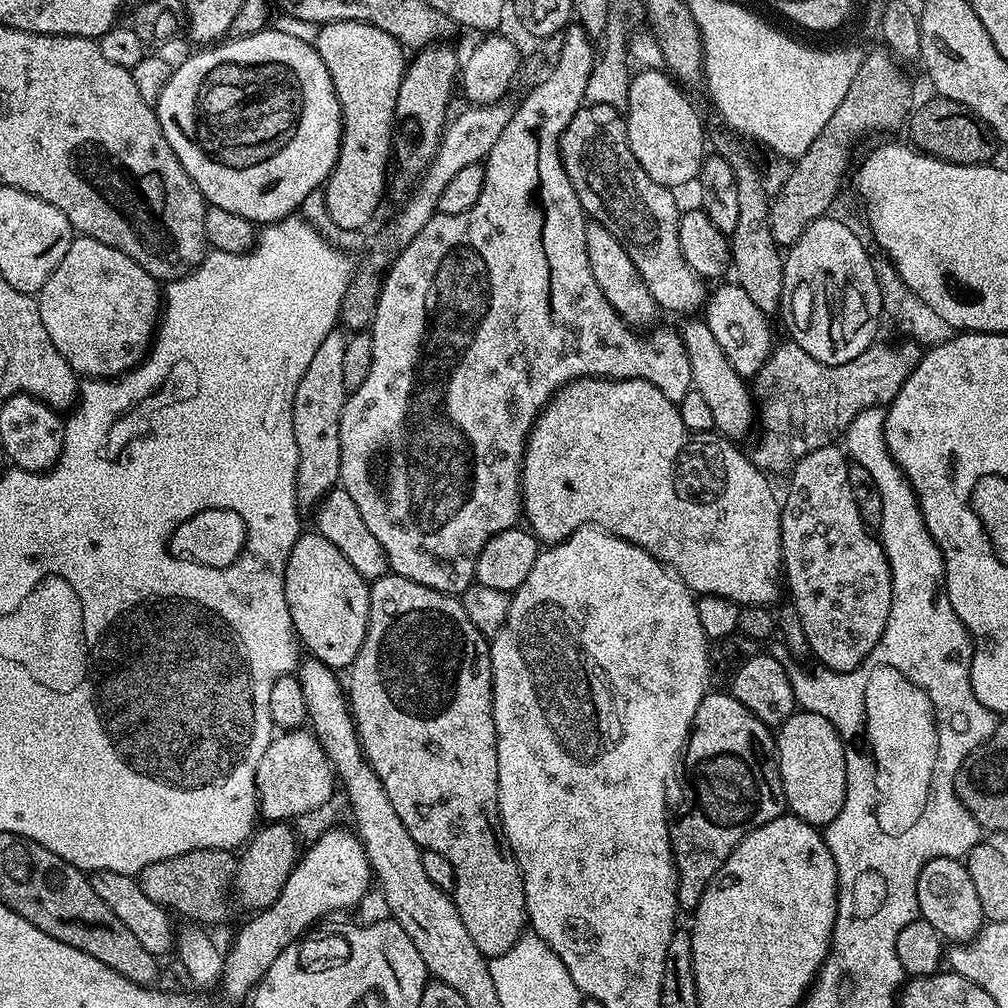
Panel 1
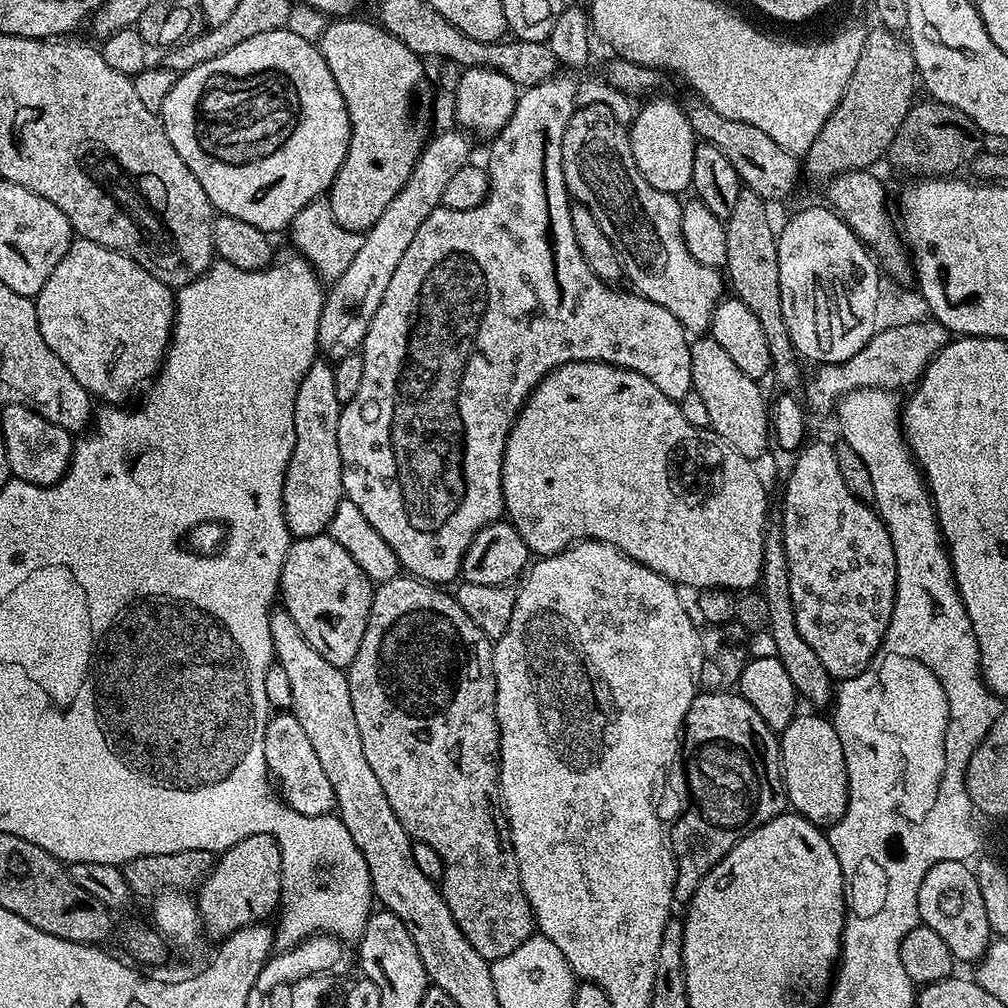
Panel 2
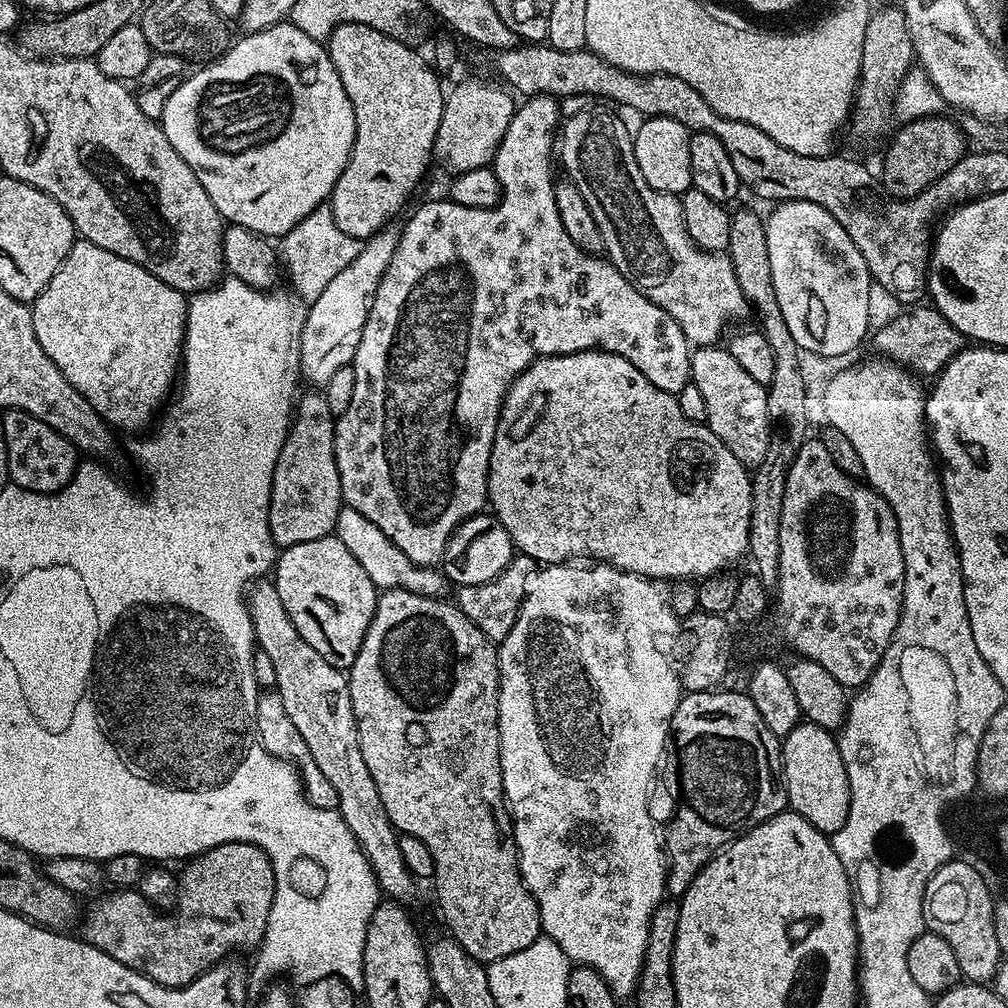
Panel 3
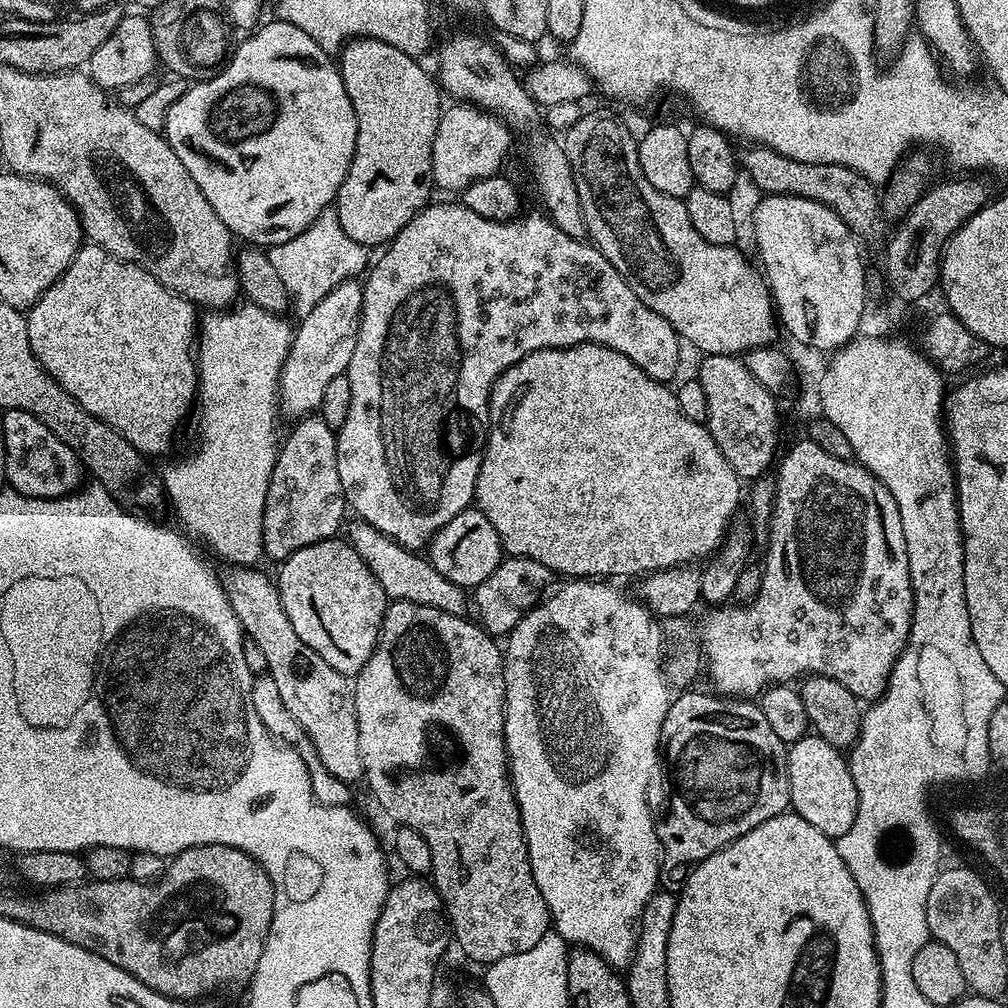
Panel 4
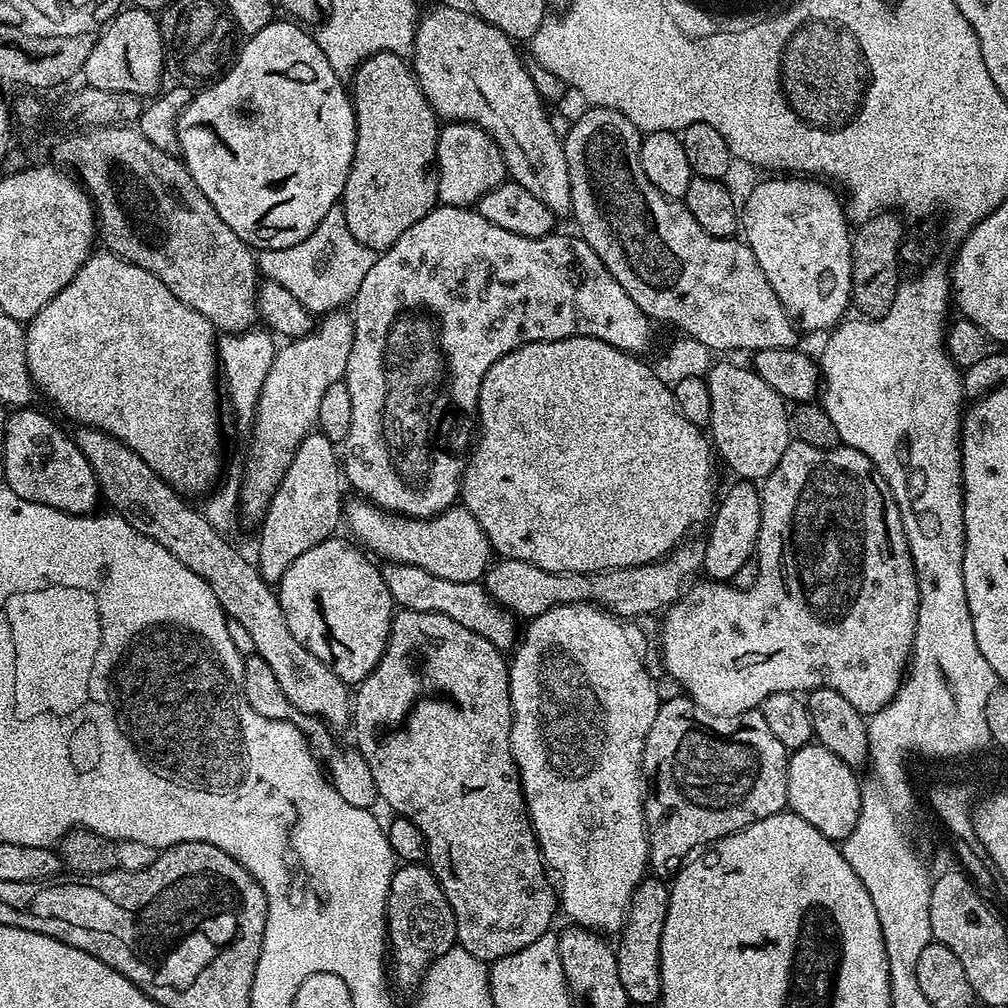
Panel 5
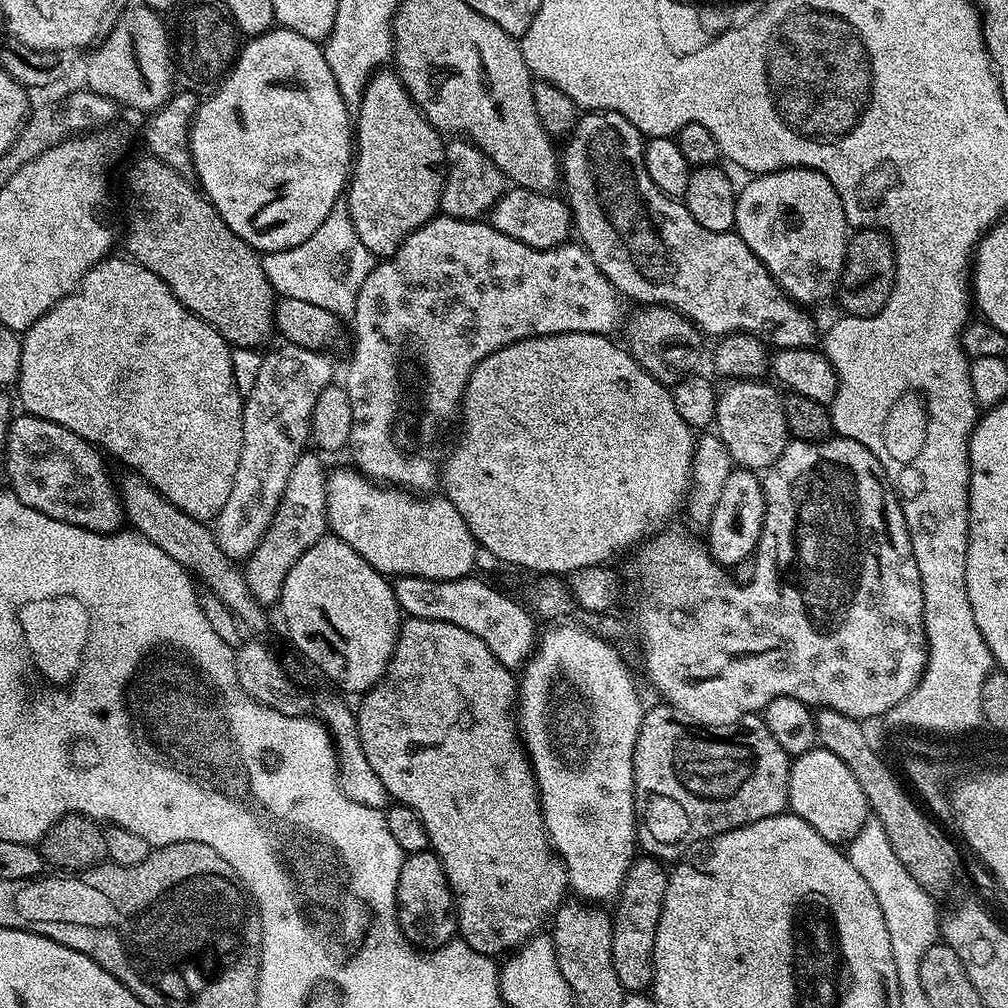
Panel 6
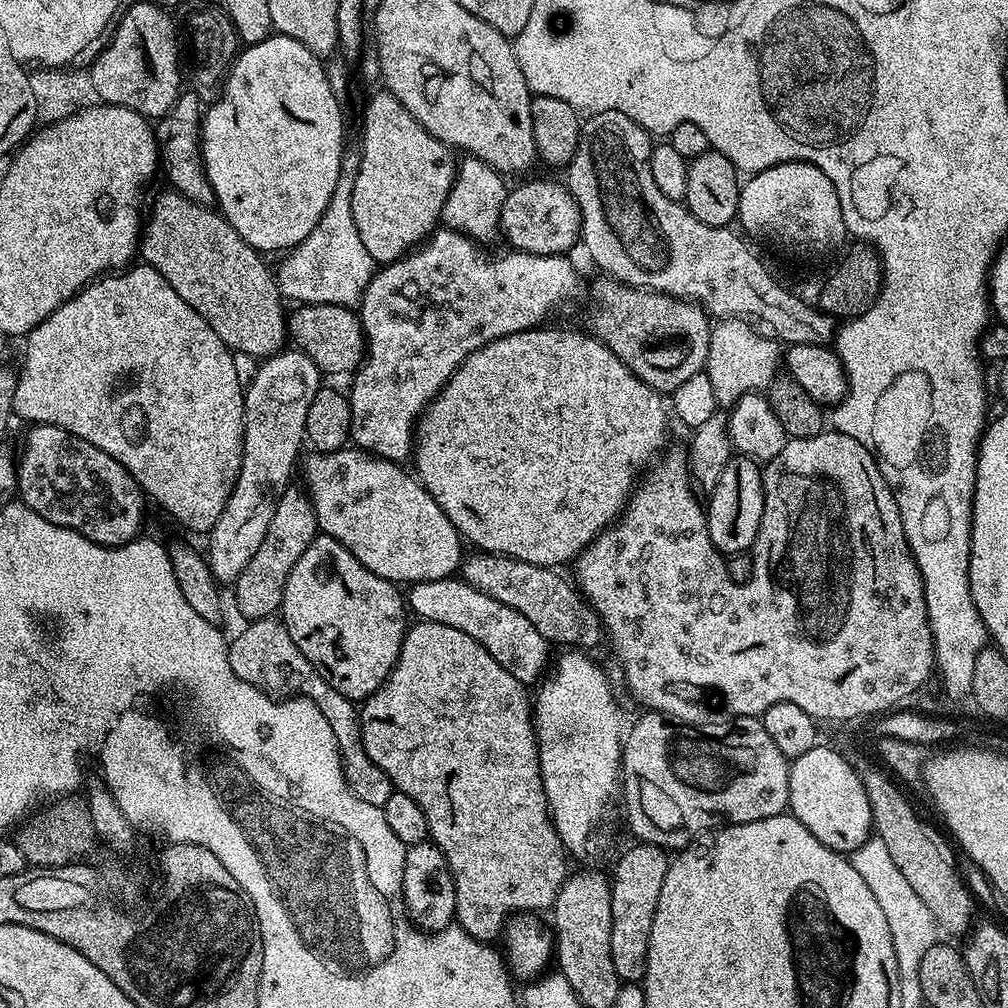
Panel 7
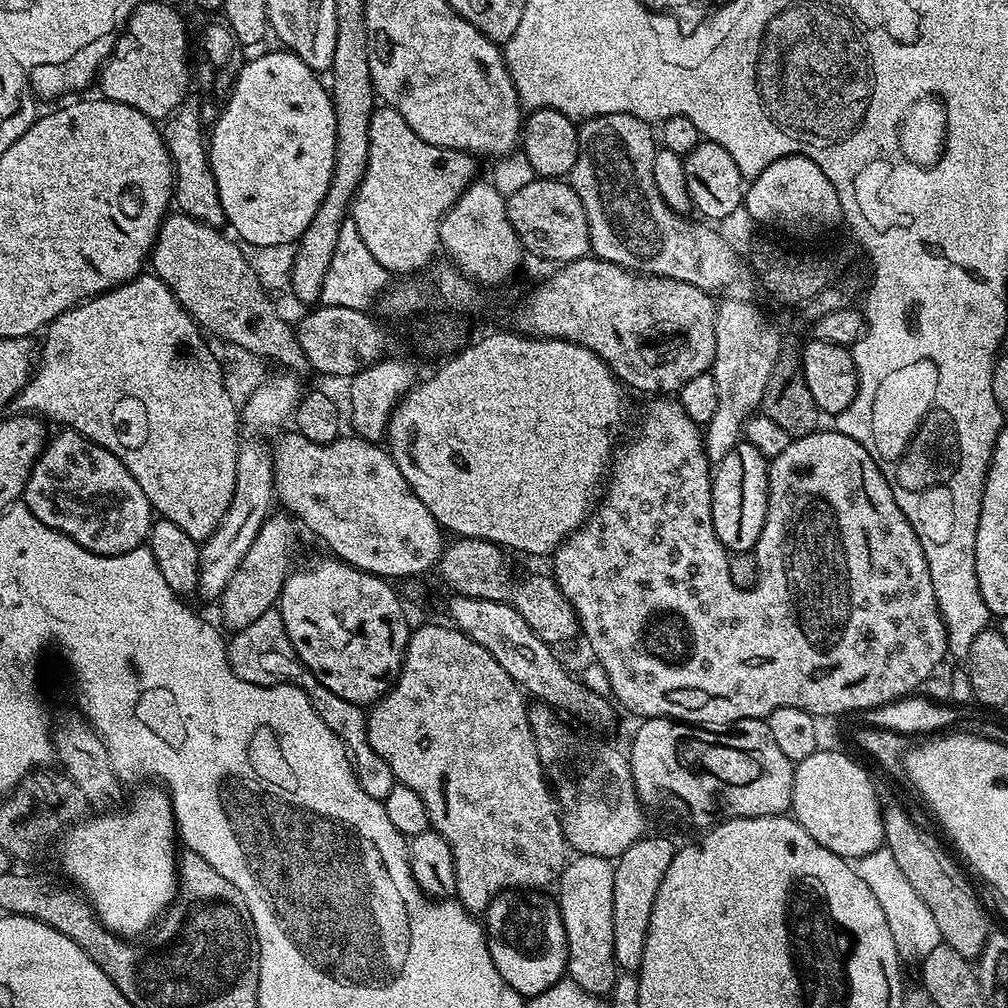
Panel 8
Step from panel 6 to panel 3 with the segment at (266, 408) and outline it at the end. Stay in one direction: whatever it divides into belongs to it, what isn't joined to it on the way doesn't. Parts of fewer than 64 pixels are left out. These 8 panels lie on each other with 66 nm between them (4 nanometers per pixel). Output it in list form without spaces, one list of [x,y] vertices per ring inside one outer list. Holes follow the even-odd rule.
[[[392,226],[383,228],[363,241],[358,258],[354,258],[354,262],[341,270],[326,285],[326,290],[308,304],[308,317],[300,339],[300,367],[303,375],[316,383],[313,385],[324,385],[336,371],[342,370],[342,366],[352,363],[358,342],[362,342],[362,330],[370,306],[374,306],[382,274],[386,274],[386,266],[390,266],[390,258],[394,258],[394,250],[400,241],[400,232],[394,229]]]

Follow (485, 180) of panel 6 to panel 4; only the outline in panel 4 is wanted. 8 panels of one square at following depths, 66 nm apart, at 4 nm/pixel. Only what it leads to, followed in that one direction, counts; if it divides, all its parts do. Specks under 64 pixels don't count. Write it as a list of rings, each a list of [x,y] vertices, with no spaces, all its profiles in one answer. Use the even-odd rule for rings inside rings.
[[[456,102],[440,114],[432,151],[432,183],[444,192],[459,194],[474,182],[497,175],[514,139],[507,124],[490,112],[467,102]]]

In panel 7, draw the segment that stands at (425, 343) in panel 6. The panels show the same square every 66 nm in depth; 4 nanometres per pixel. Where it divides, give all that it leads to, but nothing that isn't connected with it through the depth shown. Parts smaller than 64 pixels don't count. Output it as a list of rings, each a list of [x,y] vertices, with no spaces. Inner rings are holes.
[[[440,226],[433,231],[427,240],[411,249],[402,259],[396,260],[392,264],[383,265],[370,278],[370,282],[366,286],[358,305],[360,327],[364,330],[364,339],[366,341],[366,359],[351,377],[351,380],[353,379],[352,392],[350,391],[352,406],[352,434],[350,440],[359,451],[366,452],[370,456],[379,456],[381,460],[391,460],[393,462],[404,462],[407,456],[409,459],[414,452],[414,429],[421,412],[436,399],[436,395],[443,390],[446,382],[460,369],[460,363],[467,356],[474,354],[474,350],[478,350],[503,336],[541,327],[547,321],[544,319],[555,308],[560,308],[563,304],[578,299],[580,291],[584,288],[584,280],[580,277],[579,270],[568,261],[569,257],[567,255],[539,256],[538,254],[530,254],[519,250],[507,250],[508,252],[500,252],[497,256],[492,256],[487,260],[476,248],[479,248],[477,241],[472,240],[469,236],[463,236],[460,232],[455,232],[447,226]]]

